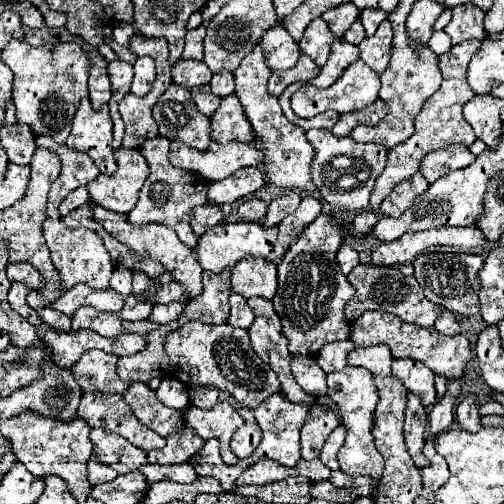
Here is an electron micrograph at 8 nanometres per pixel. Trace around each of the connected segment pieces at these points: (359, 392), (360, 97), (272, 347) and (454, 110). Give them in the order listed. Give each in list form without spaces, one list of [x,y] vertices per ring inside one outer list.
[[[346,366],[340,372],[330,372],[328,374],[328,396],[340,408],[342,424],[346,426],[346,440],[344,440],[342,448],[338,450],[340,470],[344,470],[346,474],[366,474],[366,476],[372,476],[378,482],[378,478],[382,476],[384,460],[382,460],[380,452],[376,450],[374,438],[370,434],[372,414],[374,414],[376,402],[380,398],[378,390],[376,390],[376,384],[372,382],[372,374],[368,374],[368,370],[356,368],[356,366]]]
[[[362,60],[350,64],[344,74],[336,80],[336,84],[332,84],[330,88],[314,88],[314,86],[302,86],[294,96],[292,96],[292,110],[300,116],[300,118],[310,118],[310,116],[316,116],[320,112],[326,112],[326,110],[336,110],[338,114],[346,114],[346,112],[352,112],[352,110],[360,110],[360,108],[366,108],[374,102],[374,96],[378,96],[378,90],[380,90],[381,82],[380,76],[368,68]]]
[[[250,298],[250,300],[248,300],[248,306],[250,306],[252,312],[256,314],[252,326],[248,328],[248,334],[250,334],[250,342],[252,342],[254,352],[256,352],[266,364],[270,364],[270,368],[274,370],[278,380],[280,380],[282,392],[288,396],[290,402],[312,402],[312,404],[314,404],[316,398],[308,396],[308,394],[296,384],[296,380],[294,380],[294,376],[292,376],[292,354],[288,352],[288,340],[282,336],[281,321],[280,318],[278,318],[278,314],[274,312],[274,308],[272,308],[272,302],[266,300],[266,298]]]
[[[470,40],[470,42],[462,42],[456,44],[450,52],[442,54],[438,58],[438,68],[442,72],[442,86],[438,88],[438,92],[434,92],[422,106],[422,110],[418,112],[416,120],[414,120],[414,134],[398,144],[396,148],[390,150],[390,158],[388,164],[384,168],[384,172],[376,178],[376,186],[374,192],[370,196],[370,210],[378,212],[378,206],[382,202],[382,198],[402,180],[414,176],[418,172],[418,166],[424,158],[424,154],[434,152],[434,150],[442,150],[448,148],[450,144],[462,144],[462,146],[470,146],[472,142],[476,142],[476,134],[472,130],[472,126],[464,120],[462,116],[462,108],[466,102],[470,102],[476,94],[472,92],[472,88],[466,82],[466,66],[470,62],[470,58],[478,52],[480,48],[480,40]]]

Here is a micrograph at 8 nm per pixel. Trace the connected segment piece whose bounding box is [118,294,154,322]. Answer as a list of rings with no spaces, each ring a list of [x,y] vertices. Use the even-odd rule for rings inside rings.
[[[132,294],[126,298],[126,302],[124,302],[124,308],[118,312],[118,316],[122,318],[122,320],[130,320],[130,322],[134,322],[134,320],[146,320],[148,316],[150,316],[150,310],[152,310],[152,302],[140,302],[140,300],[136,300]]]

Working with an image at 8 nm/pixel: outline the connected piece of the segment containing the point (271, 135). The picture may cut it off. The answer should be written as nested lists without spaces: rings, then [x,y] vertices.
[[[256,46],[234,72],[236,96],[240,98],[244,112],[246,112],[246,116],[254,128],[256,140],[266,154],[266,162],[264,162],[266,178],[276,186],[300,188],[306,192],[314,192],[316,186],[314,186],[312,176],[310,176],[310,166],[312,166],[316,150],[312,150],[310,142],[304,138],[304,130],[300,130],[300,126],[294,126],[284,118],[284,112],[280,110],[278,98],[270,96],[266,92],[266,84],[268,84],[270,74],[272,74],[272,70],[268,70],[268,64],[264,62],[260,46]]]

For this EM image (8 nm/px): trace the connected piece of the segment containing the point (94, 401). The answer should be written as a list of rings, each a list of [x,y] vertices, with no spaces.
[[[82,394],[78,416],[84,418],[92,428],[112,430],[144,450],[164,448],[166,444],[166,440],[160,434],[144,426],[134,416],[134,412],[128,406],[124,406],[120,394]]]

